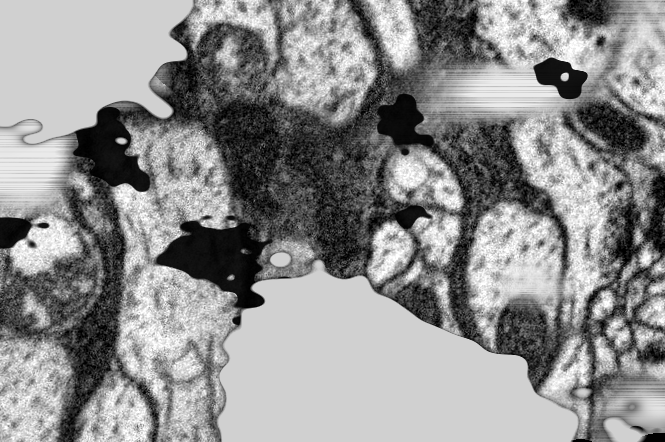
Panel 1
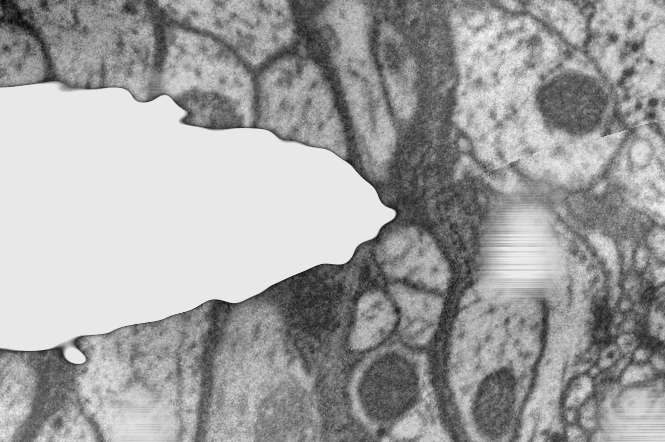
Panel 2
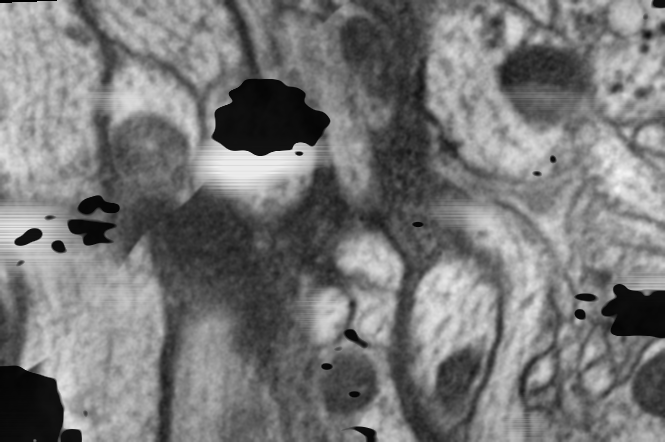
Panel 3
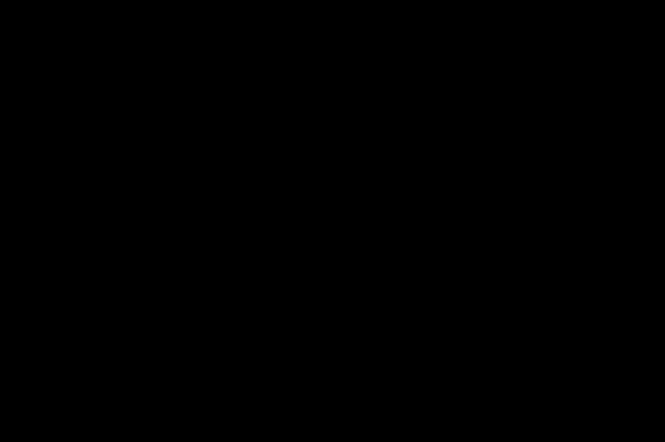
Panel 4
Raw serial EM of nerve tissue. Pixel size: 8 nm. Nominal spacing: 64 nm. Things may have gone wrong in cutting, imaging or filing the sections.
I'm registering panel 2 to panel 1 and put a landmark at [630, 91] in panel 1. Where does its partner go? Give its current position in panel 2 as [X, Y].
[623, 182]

